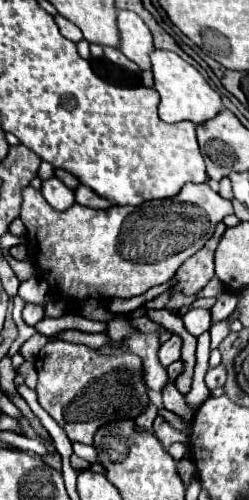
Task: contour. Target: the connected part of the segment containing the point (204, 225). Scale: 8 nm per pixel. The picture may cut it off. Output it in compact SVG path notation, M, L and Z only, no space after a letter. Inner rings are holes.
M187 183L175 197L161 201L147 201L139 207L109 207L109 209L91 209L75 203L67 211L55 211L41 191L27 187L23 189L23 207L21 221L27 227L27 241L31 247L31 257L39 275L63 297L77 298L84 301L90 298L99 300L101 297L121 297L129 299L135 295L143 295L147 289L169 281L179 265L187 261L193 253L197 253L207 239L213 235L217 223L223 217L233 213L231 201L223 199L215 193L207 183L195 185Z

